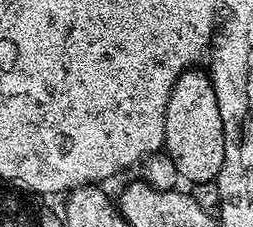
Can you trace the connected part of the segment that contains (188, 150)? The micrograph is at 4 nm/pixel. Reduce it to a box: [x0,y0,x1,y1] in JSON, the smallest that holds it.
[166,69,224,182]

